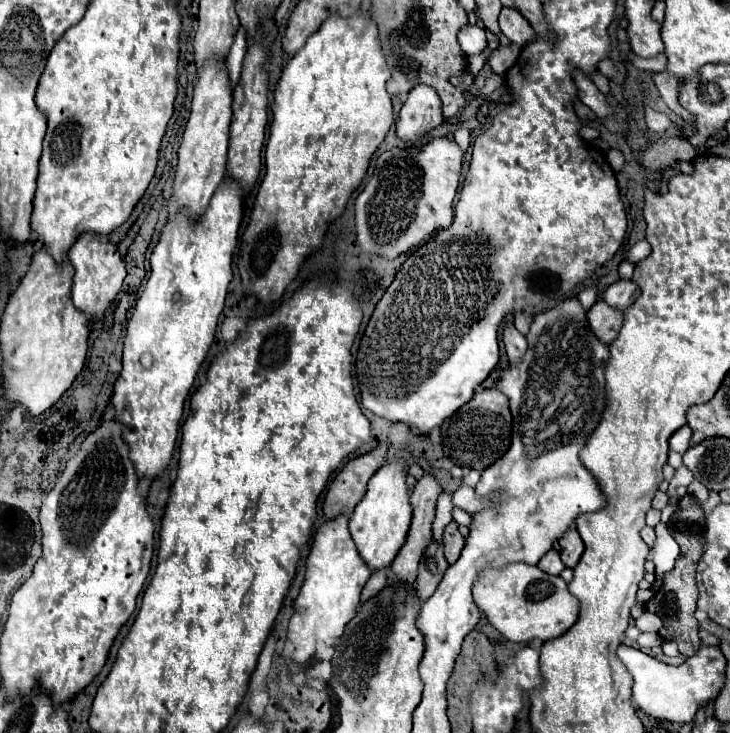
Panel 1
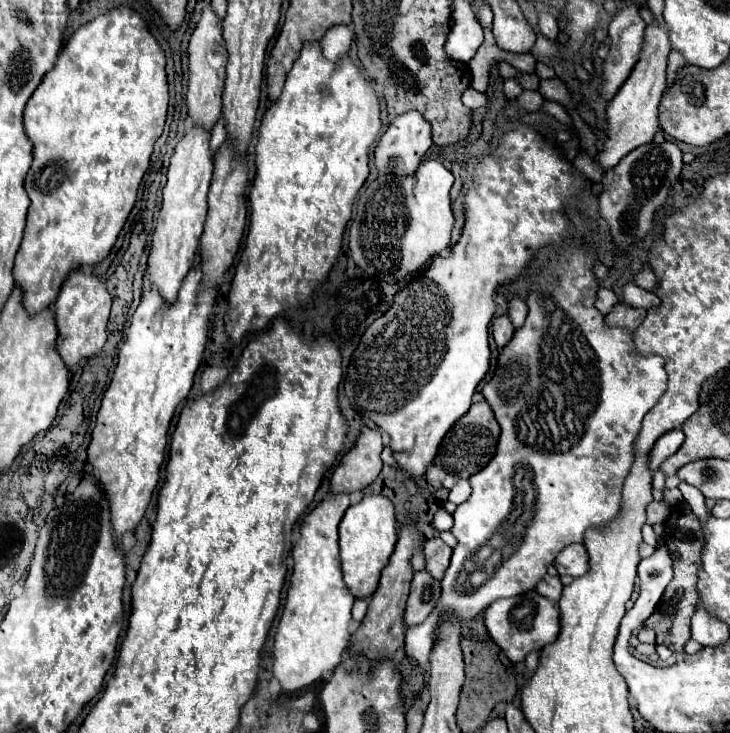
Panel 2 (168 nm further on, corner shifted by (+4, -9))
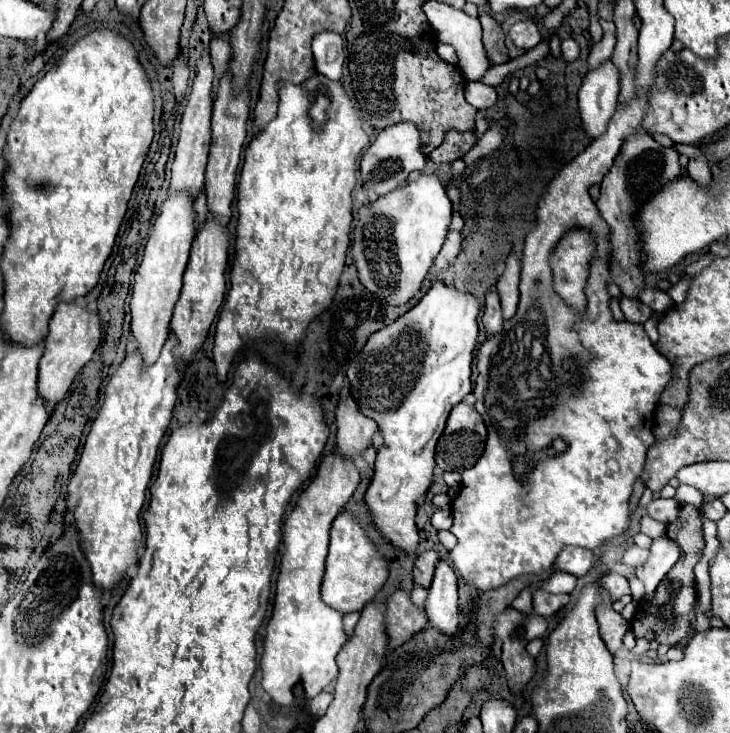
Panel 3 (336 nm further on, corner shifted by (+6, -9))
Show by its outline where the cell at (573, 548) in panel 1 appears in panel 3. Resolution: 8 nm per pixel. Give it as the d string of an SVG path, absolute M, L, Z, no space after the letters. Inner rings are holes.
M565 547L555 559L555 569L583 577L593 565L593 551L583 547Z

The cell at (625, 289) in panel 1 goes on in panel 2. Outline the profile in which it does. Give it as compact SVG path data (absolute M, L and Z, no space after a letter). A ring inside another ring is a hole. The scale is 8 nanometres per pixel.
M627 283L625 285L625 289L623 289L623 301L629 303L631 307L643 307L643 309L657 307L661 303L655 293L645 291L645 289L637 287L635 283Z

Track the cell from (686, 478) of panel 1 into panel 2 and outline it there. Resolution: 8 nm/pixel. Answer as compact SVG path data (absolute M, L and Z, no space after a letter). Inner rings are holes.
M679 483L679 491L683 493L685 503L687 503L687 505L693 509L693 513L699 517L701 525L705 525L707 519L709 519L709 511L707 511L707 507L705 507L705 497L703 497L703 493L701 493L697 487L687 485L687 483Z

